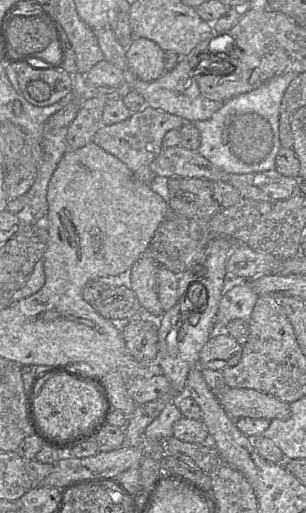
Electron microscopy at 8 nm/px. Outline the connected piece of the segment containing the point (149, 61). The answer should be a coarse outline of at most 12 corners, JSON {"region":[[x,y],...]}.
{"region":[[134,37],[126,47],[129,71],[144,82],[166,72],[155,42]]}

